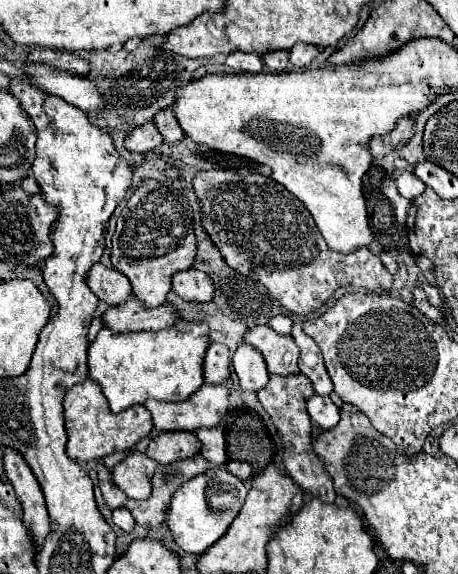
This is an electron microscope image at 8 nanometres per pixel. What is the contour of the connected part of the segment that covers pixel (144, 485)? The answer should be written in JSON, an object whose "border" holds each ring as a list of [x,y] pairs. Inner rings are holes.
{"border":[[[141,452],[129,454],[113,468],[113,484],[133,500],[147,500],[151,496],[151,478],[157,464]]]}

